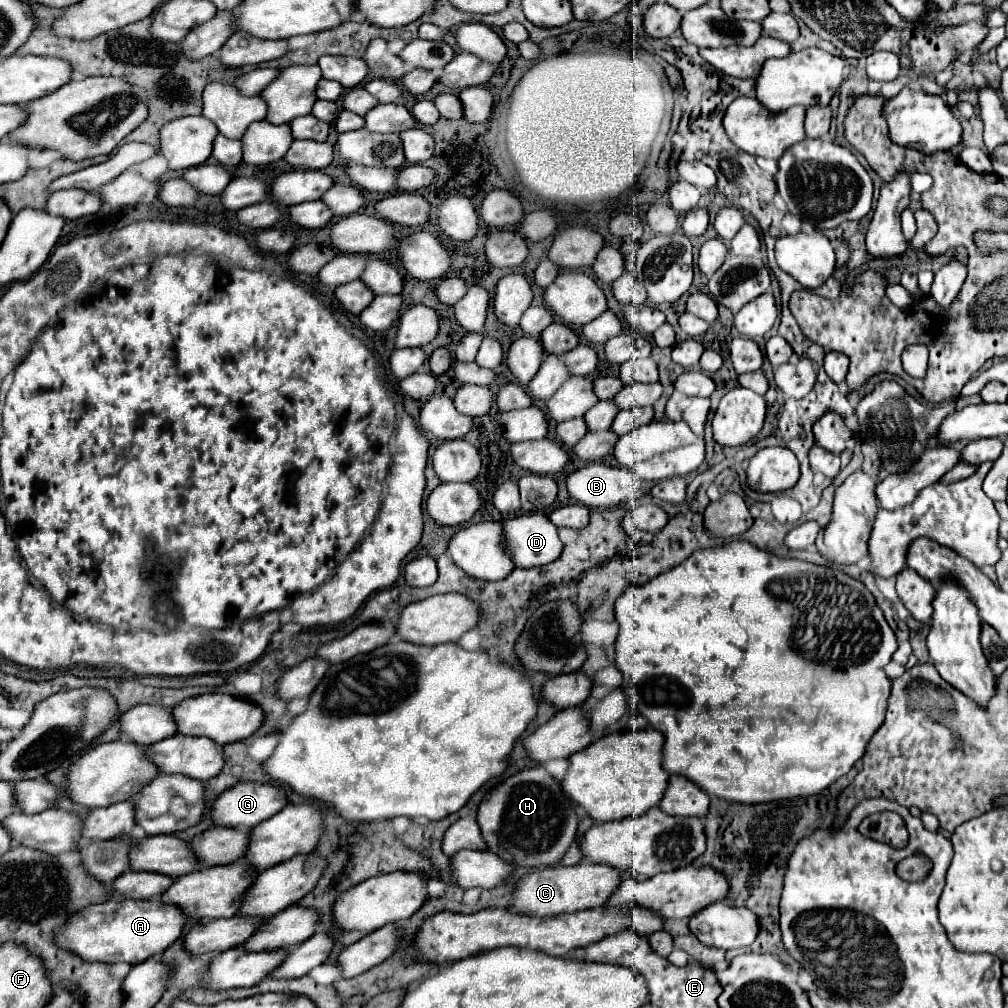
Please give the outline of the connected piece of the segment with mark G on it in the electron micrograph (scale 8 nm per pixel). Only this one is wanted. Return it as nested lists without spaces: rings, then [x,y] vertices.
[[[237,783],[223,791],[211,805],[211,819],[221,827],[249,827],[273,817],[287,805],[285,793],[273,785]]]

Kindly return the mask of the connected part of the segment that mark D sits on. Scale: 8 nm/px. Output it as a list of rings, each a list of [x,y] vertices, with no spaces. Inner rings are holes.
[[[543,513],[519,515],[503,521],[503,539],[515,567],[531,569],[555,561],[563,543],[557,527]]]

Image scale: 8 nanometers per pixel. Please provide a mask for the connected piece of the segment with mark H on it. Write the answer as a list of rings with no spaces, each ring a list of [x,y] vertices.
[[[531,767],[505,779],[481,801],[477,823],[487,843],[487,851],[497,857],[501,857],[503,851],[505,859],[509,853],[509,861],[521,867],[549,867],[559,863],[573,843],[577,813],[571,801],[563,797],[563,789],[559,789],[557,781],[543,767]]]

